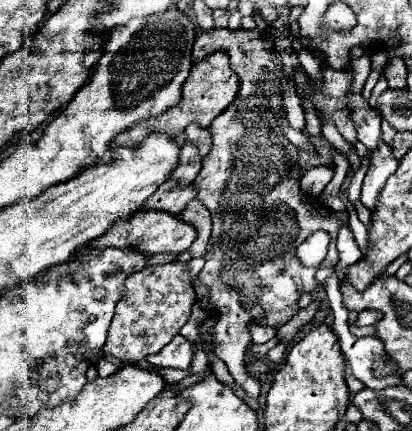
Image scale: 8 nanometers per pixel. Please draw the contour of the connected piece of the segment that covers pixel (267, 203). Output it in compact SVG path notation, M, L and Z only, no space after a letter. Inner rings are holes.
M286 24L282 28L276 26L276 36L266 32L266 30L208 30L200 32L194 50L192 50L192 62L202 62L208 54L222 50L230 56L230 66L240 78L240 90L236 100L220 114L220 118L214 118L210 124L210 134L212 134L212 150L202 162L202 170L198 172L196 180L192 186L198 190L198 200L208 208L212 216L212 236L210 236L210 246L206 252L206 264L200 272L200 282L208 288L208 306L216 314L216 324L212 328L212 352L226 362L234 382L250 396L258 400L260 394L260 382L252 378L246 370L246 348L252 342L250 332L248 332L248 320L256 320L260 326L274 326L280 328L286 324L298 310L296 302L302 294L314 292L316 290L316 268L306 268L298 256L296 248L316 230L328 232L330 236L330 246L328 254L321 263L321 267L334 268L338 258L336 250L336 236L340 226L348 226L348 212L334 212L329 214L316 210L316 202L308 198L302 190L300 184L296 182L298 178L298 148L292 146L284 134L280 132L280 126L274 120L274 112L282 106L282 86L280 78L282 74L294 74L294 68L300 66L298 54L292 52L292 36L286 30ZM278 42L290 42L290 52L278 50ZM264 72L274 72L276 74L276 88L264 88L260 86L260 74Z

